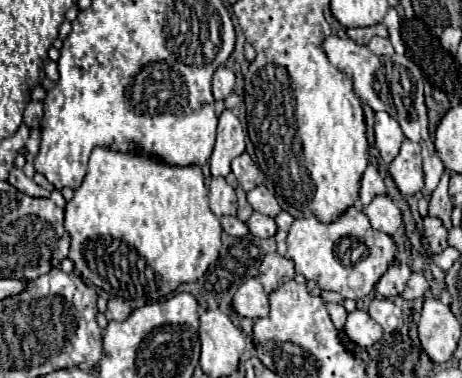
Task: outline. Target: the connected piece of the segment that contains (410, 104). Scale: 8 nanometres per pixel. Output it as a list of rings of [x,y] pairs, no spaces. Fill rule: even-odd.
[[[332,34],[330,38],[322,40],[322,50],[326,52],[328,60],[332,62],[332,66],[336,66],[340,72],[344,72],[354,86],[354,92],[358,94],[360,100],[364,100],[366,104],[372,106],[372,110],[384,110],[390,116],[394,116],[406,138],[410,138],[412,142],[418,142],[422,148],[422,168],[424,168],[424,188],[422,188],[422,196],[430,198],[432,192],[438,186],[440,176],[444,174],[444,164],[442,160],[436,156],[434,150],[434,142],[430,138],[428,132],[428,110],[424,104],[424,76],[420,72],[420,68],[406,56],[376,56],[374,52],[370,52],[366,46],[358,46],[352,40],[344,40],[338,38],[336,34]]]

